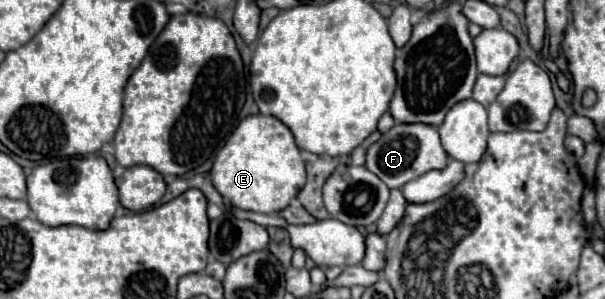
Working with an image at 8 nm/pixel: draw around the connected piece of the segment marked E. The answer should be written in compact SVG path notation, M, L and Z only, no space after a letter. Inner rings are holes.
M246 116L220 148L210 170L214 188L236 208L272 214L284 210L306 184L306 164L290 128L274 116Z

